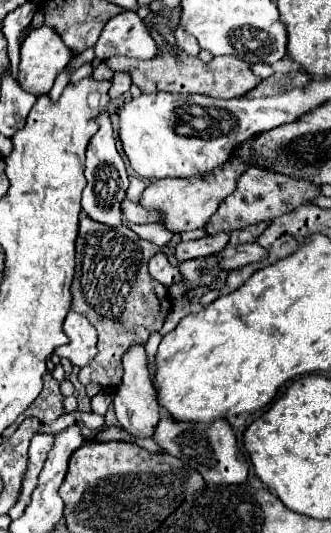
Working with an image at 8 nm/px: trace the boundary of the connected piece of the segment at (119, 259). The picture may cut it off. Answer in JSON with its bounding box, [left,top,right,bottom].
[71,215,171,391]

